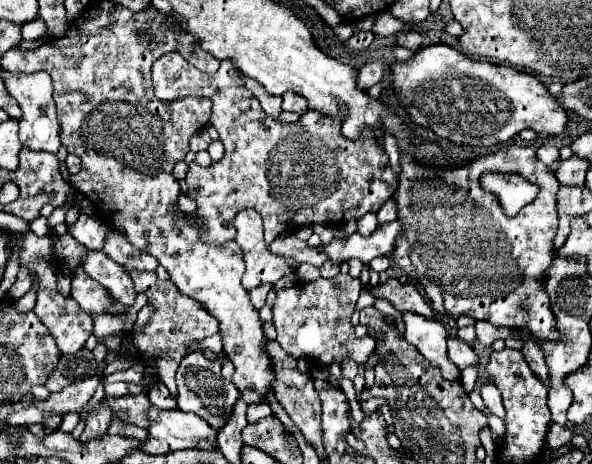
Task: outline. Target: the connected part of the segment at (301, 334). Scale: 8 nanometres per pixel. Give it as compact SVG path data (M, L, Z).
M337 274L331 280L319 278L315 282L301 282L295 284L291 288L283 288L277 292L275 304L273 304L273 326L277 330L277 342L281 344L281 348L295 356L295 358L305 358L309 362L319 362L329 366L333 360L341 362L343 358L351 358L357 364L365 364L369 354L375 350L375 338L371 338L369 334L363 338L355 336L355 326L351 324L351 314L355 310L355 302L359 298L361 292L361 282L357 278L351 278L349 274Z

